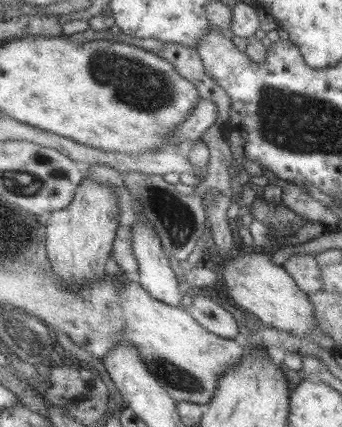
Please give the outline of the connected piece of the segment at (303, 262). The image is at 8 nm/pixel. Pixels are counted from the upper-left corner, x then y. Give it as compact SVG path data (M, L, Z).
M292 254L284 266L306 294L311 296L323 292L322 271L314 254Z

